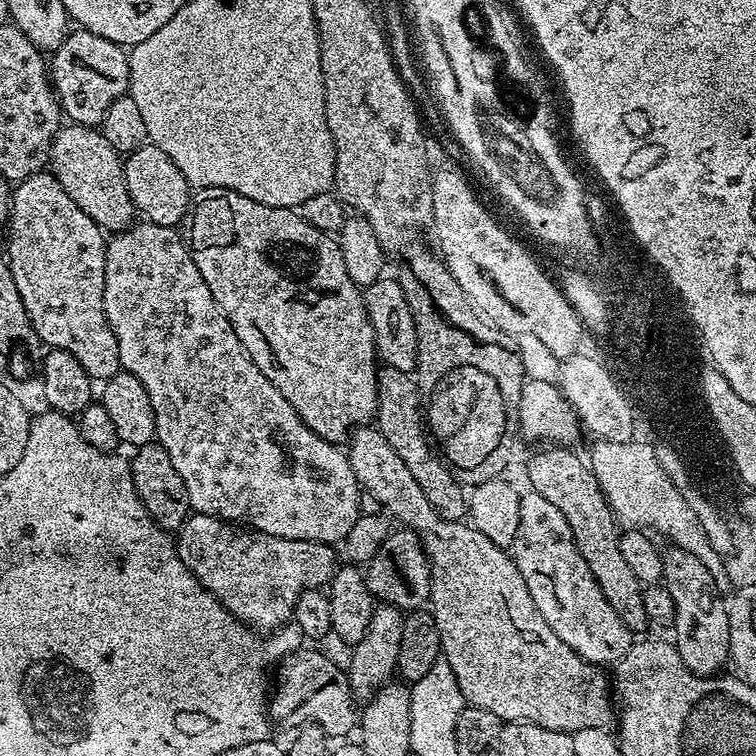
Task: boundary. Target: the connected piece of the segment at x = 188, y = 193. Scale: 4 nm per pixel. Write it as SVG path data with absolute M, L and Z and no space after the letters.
M149 142L138 150L127 153L124 160L124 177L133 209L139 215L141 212L144 215L141 217L147 223L176 228L179 220L189 215L194 189L186 182L182 170L178 170L178 166L174 166L174 162L170 162L170 158L166 158L166 153L158 150L156 144Z

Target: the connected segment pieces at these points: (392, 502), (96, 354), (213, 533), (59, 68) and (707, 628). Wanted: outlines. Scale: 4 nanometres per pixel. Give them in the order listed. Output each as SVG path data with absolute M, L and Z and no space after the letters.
M361 426L355 429L347 441L346 455L361 489L374 494L374 498L378 498L383 511L389 517L395 518L397 516L400 519L399 523L403 527L409 528L412 532L417 532L420 536L424 553L428 556L428 561L432 567L430 611L434 622L438 622L442 659L450 662L450 670L454 670L454 678L458 678L458 688L462 690L465 705L481 708L482 710L491 710L493 714L498 714L500 720L510 724L533 724L534 726L549 728L555 732L577 732L587 728L607 729L609 727L608 723L611 720L613 723L614 720L614 708L612 712L614 692L610 687L609 673L607 676L604 673L607 671L601 665L591 664L583 660L577 652L570 650L570 646L566 646L566 642L562 642L562 638L558 638L558 634L554 634L554 630L550 630L546 618L542 618L542 614L538 614L538 606L534 606L534 598L530 598L530 590L526 590L526 582L522 578L518 566L512 561L511 555L505 549L499 548L494 542L490 542L490 538L486 538L486 534L482 534L477 528L473 528L471 523L442 518L438 514L438 510L434 510L434 506L430 506L426 494L422 494L422 486L418 486L418 482L414 482L414 474L410 474L410 469L406 466L406 462L402 462L402 458L398 458L398 454L390 446L390 442L386 442L386 438L382 438L379 428L375 426Z
M51 171L35 172L11 189L6 239L10 274L14 274L14 286L18 286L18 294L22 294L22 306L26 306L26 314L30 314L32 329L41 345L74 354L74 358L82 362L82 370L86 370L86 374L96 382L106 381L122 371L118 342L110 330L104 309L106 233L92 221L90 214L82 214L82 210L78 210L74 198L62 190Z
M199 514L189 515L188 519L184 521L184 524L178 529L178 539L176 540L176 549L180 551L180 557L186 567L188 567L194 574L197 584L201 584L206 591L215 598L222 607L224 607L228 613L235 616L236 619L241 620L243 624L248 625L249 628L255 630L260 634L271 634L278 628L284 627L293 619L296 610L296 599L302 595L302 593L309 590L320 590L325 587L331 581L332 575L336 573L338 567L338 561L336 561L336 548L330 544L319 544L313 540L291 540L290 538L278 538L277 536L271 536L265 532L258 532L255 530L249 530L244 526L237 526L235 523L227 520L220 520L216 516L201 516Z
M72 30L62 46L51 53L50 75L63 115L74 124L100 126L104 123L106 110L110 110L110 106L128 92L128 52L121 45L110 42L110 38Z
M672 546L663 553L664 558L664 579L663 583L668 589L670 598L674 598L676 607L676 622L674 625L674 643L676 652L682 658L685 666L694 674L699 676L714 676L721 671L724 663L728 664L731 654L730 644L730 622L728 621L727 610L729 605L725 597L720 597L720 588L717 577L706 570L706 566L698 558L694 558L692 552L687 552L681 548Z

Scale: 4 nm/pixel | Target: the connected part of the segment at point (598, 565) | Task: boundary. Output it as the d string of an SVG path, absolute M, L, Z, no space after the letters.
M548 446L543 449L541 456L536 456L528 464L528 480L531 491L542 494L546 502L554 502L558 510L562 510L562 518L570 522L570 530L574 534L574 543L578 546L578 554L586 558L590 572L602 586L606 600L633 633L640 634L644 627L649 627L650 621L642 606L644 597L640 579L630 570L626 558L622 558L620 549L620 532L618 517L608 505L606 494L592 473L589 461L584 460L578 453L572 452L568 446Z

